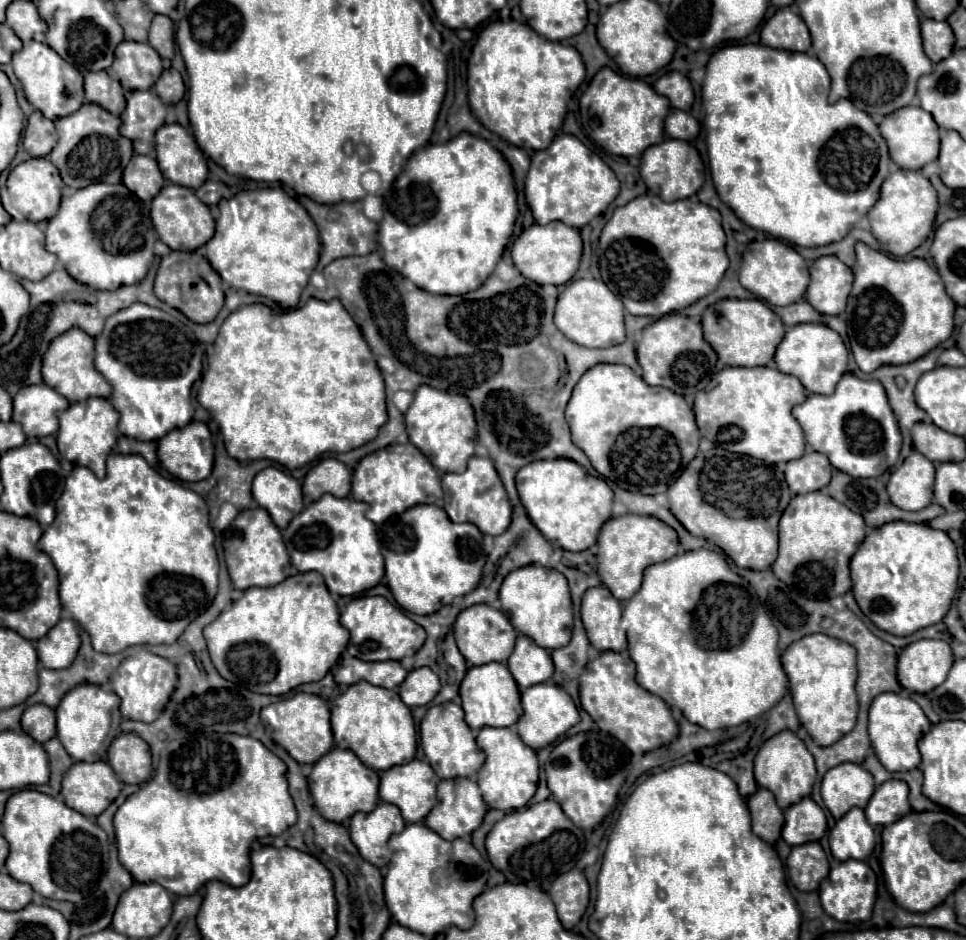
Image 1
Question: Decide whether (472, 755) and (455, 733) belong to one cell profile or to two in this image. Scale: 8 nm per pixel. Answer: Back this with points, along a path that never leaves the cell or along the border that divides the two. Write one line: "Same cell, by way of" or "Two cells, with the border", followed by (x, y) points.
Same cell, by way of (470, 760), (462, 764)

